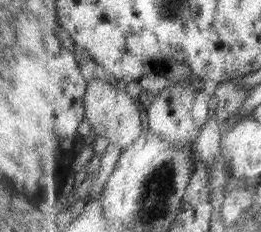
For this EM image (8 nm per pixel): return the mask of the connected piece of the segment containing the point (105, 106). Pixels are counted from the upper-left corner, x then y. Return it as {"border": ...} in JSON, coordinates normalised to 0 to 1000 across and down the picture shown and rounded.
{"border":[[[352,336],[333,362],[326,409],[326,496],[341,534],[375,586],[406,595],[418,629],[444,629],[475,651],[513,629],[521,603],[548,582],[544,478],[548,461],[529,422],[506,418],[483,379],[444,353]]]}

